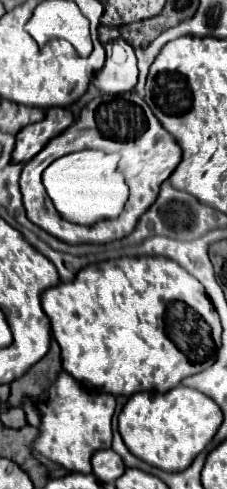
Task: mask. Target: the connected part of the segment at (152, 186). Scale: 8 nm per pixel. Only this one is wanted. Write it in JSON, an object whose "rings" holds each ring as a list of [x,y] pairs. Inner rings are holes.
{"rings":[[[134,91],[122,93],[122,95],[100,95],[92,99],[82,111],[78,121],[74,121],[64,133],[56,135],[48,141],[48,145],[34,155],[22,169],[20,175],[20,189],[24,195],[24,207],[28,213],[28,219],[48,231],[50,235],[66,241],[66,243],[108,243],[114,239],[122,239],[128,235],[140,215],[154,203],[160,185],[172,175],[176,165],[182,159],[182,149],[174,141],[174,137],[164,131],[160,121],[154,117],[152,109],[146,105],[146,101],[136,95]],[[82,149],[98,149],[106,153],[120,153],[120,173],[126,179],[126,185],[130,187],[130,199],[126,201],[126,207],[118,219],[104,219],[102,223],[94,223],[94,227],[74,227],[74,223],[66,223],[54,211],[54,205],[50,199],[46,199],[46,191],[42,191],[42,171],[56,159],[74,151]]]}

